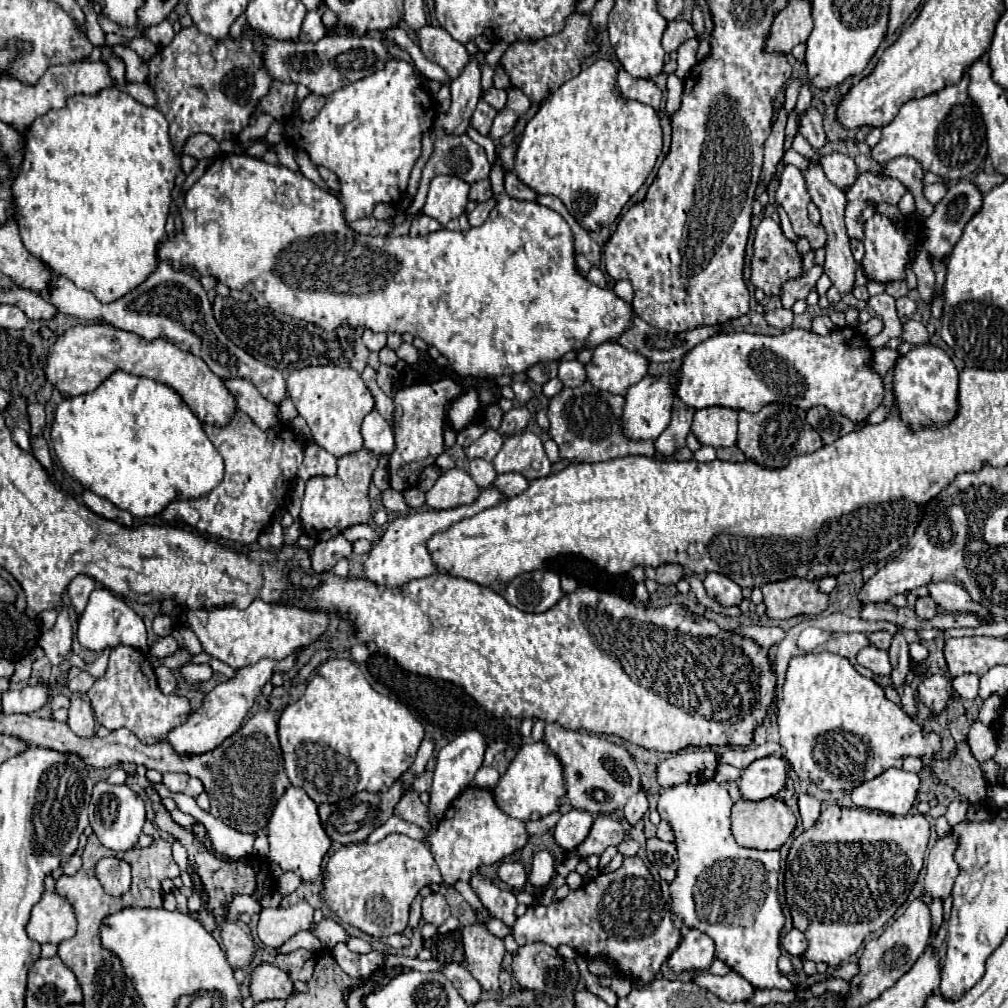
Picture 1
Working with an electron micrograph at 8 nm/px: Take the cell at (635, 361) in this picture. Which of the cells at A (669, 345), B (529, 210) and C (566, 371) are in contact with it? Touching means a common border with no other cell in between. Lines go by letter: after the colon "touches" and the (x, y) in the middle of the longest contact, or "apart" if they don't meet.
A: touches (632, 351)
B: touches (603, 343)
C: touches (586, 372)

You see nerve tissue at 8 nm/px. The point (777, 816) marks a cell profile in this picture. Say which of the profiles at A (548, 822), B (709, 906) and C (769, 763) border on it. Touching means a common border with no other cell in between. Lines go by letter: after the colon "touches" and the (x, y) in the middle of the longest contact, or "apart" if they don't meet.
A: apart
B: touches (738, 842)
C: touches (760, 799)

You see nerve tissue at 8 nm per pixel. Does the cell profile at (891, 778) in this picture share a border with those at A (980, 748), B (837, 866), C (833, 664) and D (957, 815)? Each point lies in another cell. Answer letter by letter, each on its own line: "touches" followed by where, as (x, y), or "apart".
A: apart
B: touches (884, 811)
C: touches (888, 769)
D: apart

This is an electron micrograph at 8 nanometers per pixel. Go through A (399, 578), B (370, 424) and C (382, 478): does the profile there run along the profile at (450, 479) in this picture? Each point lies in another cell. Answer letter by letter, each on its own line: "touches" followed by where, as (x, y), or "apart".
A: touches (458, 506)
B: apart
C: apart

